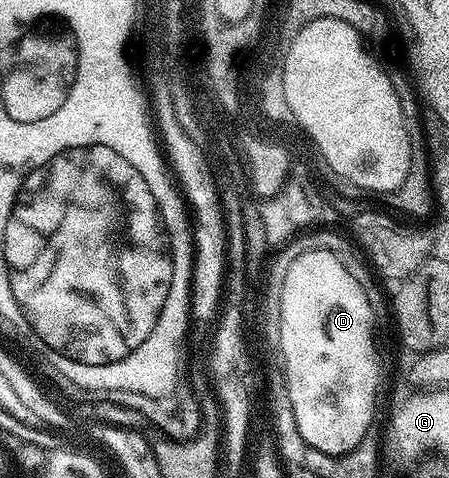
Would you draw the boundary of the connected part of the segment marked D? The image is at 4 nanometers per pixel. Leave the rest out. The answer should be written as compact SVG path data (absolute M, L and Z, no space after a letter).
M312 250L308 254L303 254L294 263L294 269L286 276L286 301L282 305L284 306L284 324L280 324L280 346L283 354L283 370L286 372L288 397L291 398L292 413L295 415L300 438L308 446L312 446L324 454L343 456L343 454L352 451L356 446L360 446L360 442L366 436L366 432L375 423L374 403L377 402L378 396L380 396L380 389L374 385L374 361L380 355L376 350L370 352L370 330L376 324L376 320L370 317L373 312L372 306L368 306L368 298L364 294L360 282L356 282L356 278L352 278L352 274L348 274L344 270L344 265L341 264L340 258L336 258L336 254L332 254L328 250Z

